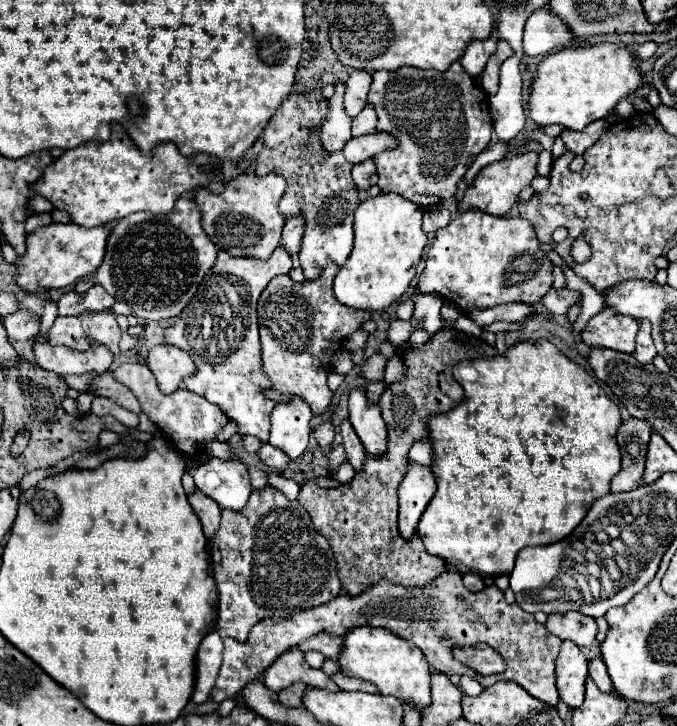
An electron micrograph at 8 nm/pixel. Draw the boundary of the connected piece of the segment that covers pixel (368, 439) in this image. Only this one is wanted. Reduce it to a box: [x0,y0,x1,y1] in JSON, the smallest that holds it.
[350,390,388,458]

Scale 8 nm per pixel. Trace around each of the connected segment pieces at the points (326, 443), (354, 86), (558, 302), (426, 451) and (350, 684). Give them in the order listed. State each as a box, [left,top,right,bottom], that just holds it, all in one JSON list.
[[314,422,334,458],[344,72,372,118],[544,290,580,314],[410,438,432,466],[332,672,378,694]]

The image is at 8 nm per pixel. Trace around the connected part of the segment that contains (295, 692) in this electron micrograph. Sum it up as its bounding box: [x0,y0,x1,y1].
[278,684,306,708]

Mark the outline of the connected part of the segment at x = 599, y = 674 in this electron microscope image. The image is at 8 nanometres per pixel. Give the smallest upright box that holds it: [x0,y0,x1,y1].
[588,656,612,692]

